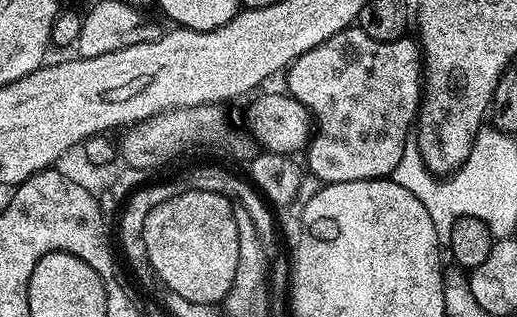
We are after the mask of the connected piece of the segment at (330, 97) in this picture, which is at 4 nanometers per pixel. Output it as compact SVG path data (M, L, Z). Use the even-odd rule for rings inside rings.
M350 26L344 28L339 34L327 38L327 42L323 42L311 50L307 50L307 54L303 54L298 60L294 60L287 69L288 76L288 95L295 97L304 108L309 109L312 119L315 121L315 131L312 133L307 145L307 153L309 152L308 171L316 176L322 185L338 184L339 182L359 182L360 180L380 180L392 177L395 166L399 166L399 158L407 155L405 139L408 136L410 139L411 125L417 119L421 93L423 91L423 57L416 39L376 40L375 38L371 38L359 26Z

